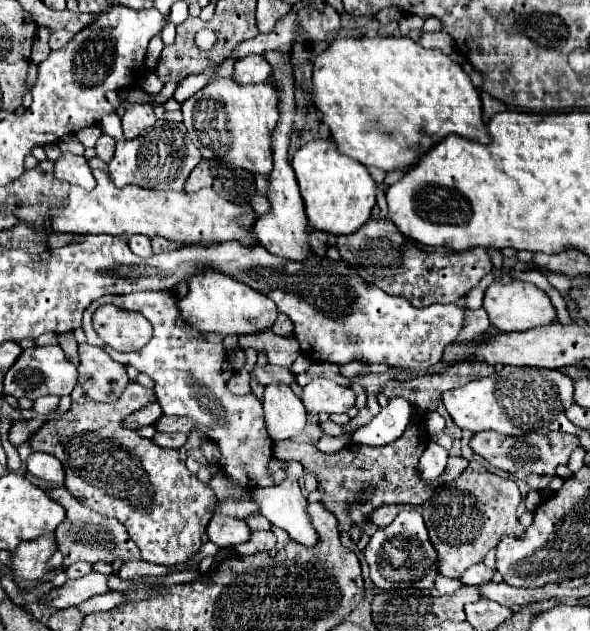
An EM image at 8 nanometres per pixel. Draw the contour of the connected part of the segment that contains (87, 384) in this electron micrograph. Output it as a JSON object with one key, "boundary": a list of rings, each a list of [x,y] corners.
{"boundary":[[[80,344],[78,384],[82,394],[96,402],[116,402],[128,386],[126,368],[114,362],[102,348]]]}

